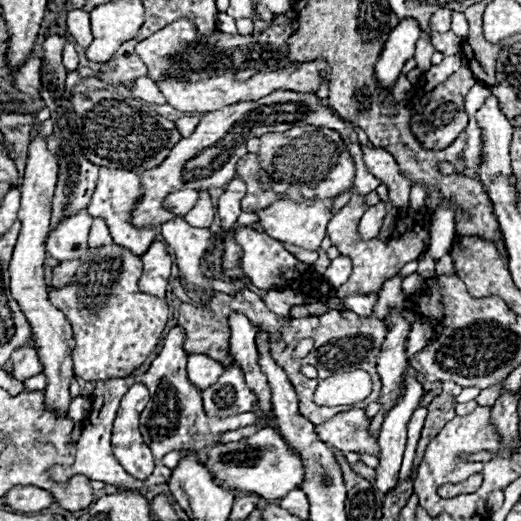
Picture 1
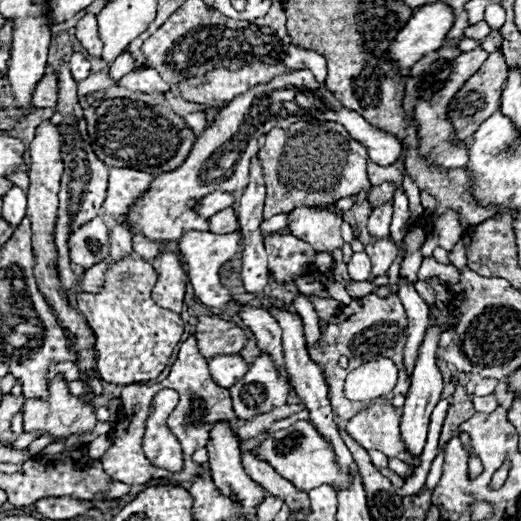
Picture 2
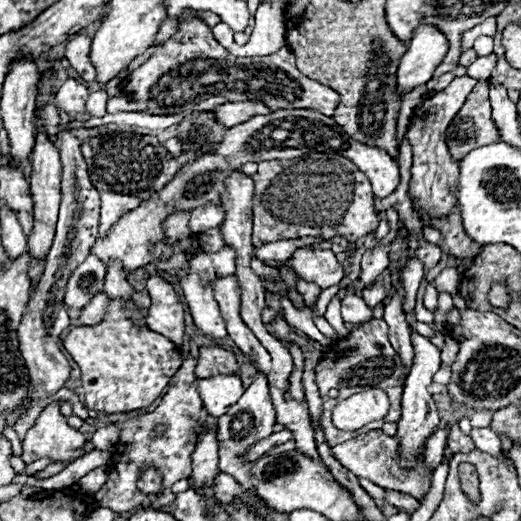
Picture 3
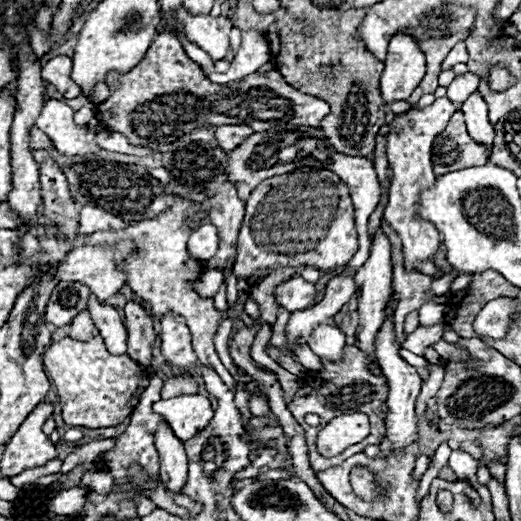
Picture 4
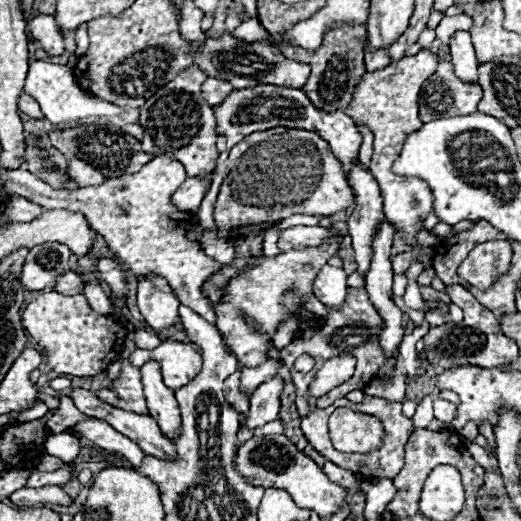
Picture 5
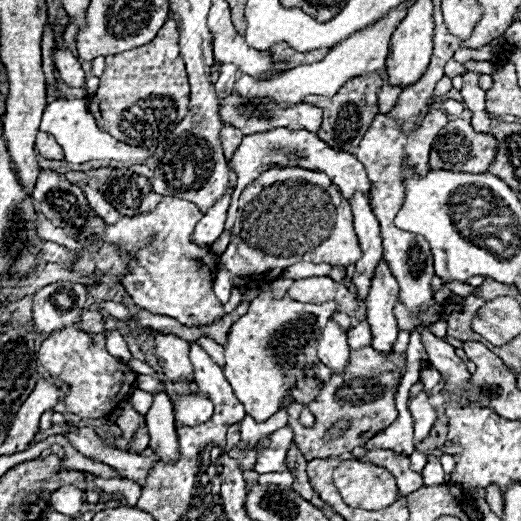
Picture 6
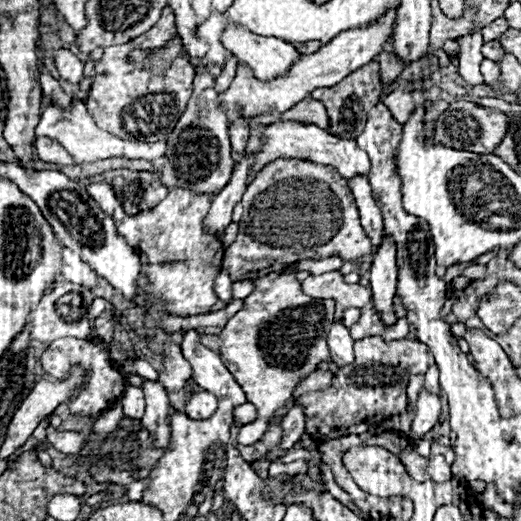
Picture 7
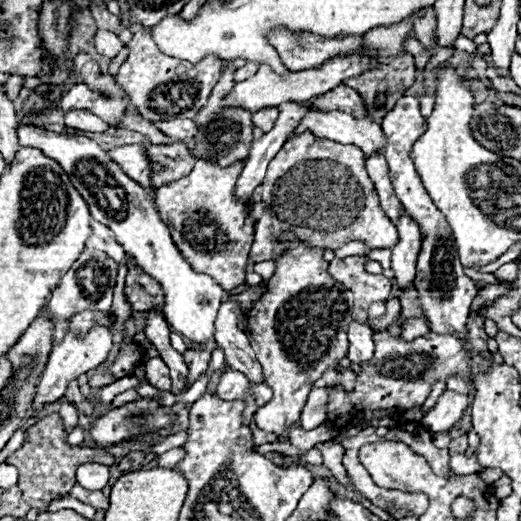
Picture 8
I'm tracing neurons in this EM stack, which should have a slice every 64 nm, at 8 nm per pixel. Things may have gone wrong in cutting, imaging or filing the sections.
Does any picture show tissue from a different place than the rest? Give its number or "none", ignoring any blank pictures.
none

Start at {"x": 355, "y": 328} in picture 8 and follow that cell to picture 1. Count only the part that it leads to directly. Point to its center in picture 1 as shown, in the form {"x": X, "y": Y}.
{"x": 340, "y": 270}

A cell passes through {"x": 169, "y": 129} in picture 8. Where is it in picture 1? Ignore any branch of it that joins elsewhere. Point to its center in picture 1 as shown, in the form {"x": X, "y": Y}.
{"x": 71, "y": 59}

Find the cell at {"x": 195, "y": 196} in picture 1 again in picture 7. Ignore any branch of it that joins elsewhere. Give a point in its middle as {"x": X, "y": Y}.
{"x": 218, "y": 219}

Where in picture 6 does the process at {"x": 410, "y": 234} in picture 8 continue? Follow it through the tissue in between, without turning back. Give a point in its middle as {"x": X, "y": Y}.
{"x": 382, "y": 297}

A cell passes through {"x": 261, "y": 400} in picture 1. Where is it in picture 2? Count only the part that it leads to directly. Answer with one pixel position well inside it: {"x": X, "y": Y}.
{"x": 258, "y": 319}

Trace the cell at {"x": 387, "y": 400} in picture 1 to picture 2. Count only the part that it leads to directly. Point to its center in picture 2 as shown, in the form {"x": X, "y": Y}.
{"x": 416, "y": 308}

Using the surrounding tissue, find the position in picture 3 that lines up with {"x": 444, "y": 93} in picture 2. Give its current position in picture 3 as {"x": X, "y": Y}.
{"x": 436, "y": 124}

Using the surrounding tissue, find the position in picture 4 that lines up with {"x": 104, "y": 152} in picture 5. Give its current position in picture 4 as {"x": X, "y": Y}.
{"x": 123, "y": 193}

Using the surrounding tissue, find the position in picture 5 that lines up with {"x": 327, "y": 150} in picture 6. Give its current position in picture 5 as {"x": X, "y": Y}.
{"x": 315, "y": 106}

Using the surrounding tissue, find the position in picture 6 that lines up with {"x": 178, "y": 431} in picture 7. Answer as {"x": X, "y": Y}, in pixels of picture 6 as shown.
{"x": 177, "y": 433}

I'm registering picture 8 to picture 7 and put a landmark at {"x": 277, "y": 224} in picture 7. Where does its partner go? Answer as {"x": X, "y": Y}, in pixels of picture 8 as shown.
{"x": 298, "y": 204}

